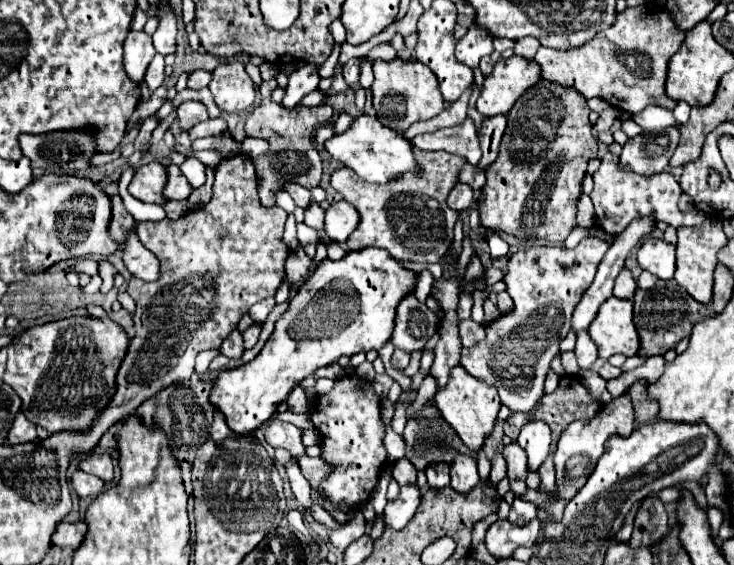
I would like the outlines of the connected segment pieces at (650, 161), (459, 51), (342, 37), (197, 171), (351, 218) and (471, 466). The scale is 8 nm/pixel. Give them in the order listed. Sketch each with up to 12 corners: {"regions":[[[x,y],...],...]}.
{"regions":[[[678,126],[628,138],[620,164],[662,172],[680,142]],[[472,24],[456,42],[456,60],[476,68],[492,54],[488,30]],[[340,19],[329,26],[335,44],[346,41],[346,29]],[[186,158],[180,170],[196,190],[206,180],[198,158]],[[330,204],[324,218],[328,238],[342,244],[358,226],[356,208]],[[456,452],[450,478],[456,492],[468,492],[480,480],[476,460]]]}

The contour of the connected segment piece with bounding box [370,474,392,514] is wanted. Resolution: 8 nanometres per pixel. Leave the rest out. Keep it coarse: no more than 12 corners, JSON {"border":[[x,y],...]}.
{"border":[[382,474],[370,498],[376,514],[386,506],[390,474]]}

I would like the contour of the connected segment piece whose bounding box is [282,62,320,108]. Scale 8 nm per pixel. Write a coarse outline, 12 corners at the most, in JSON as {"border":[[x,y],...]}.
{"border":[[304,64],[290,74],[282,106],[294,108],[318,90],[318,64]]}

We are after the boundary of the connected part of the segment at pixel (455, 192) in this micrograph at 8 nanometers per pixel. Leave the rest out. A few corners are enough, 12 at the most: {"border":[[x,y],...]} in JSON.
{"border":[[458,182],[448,196],[450,208],[466,210],[472,188]]}

